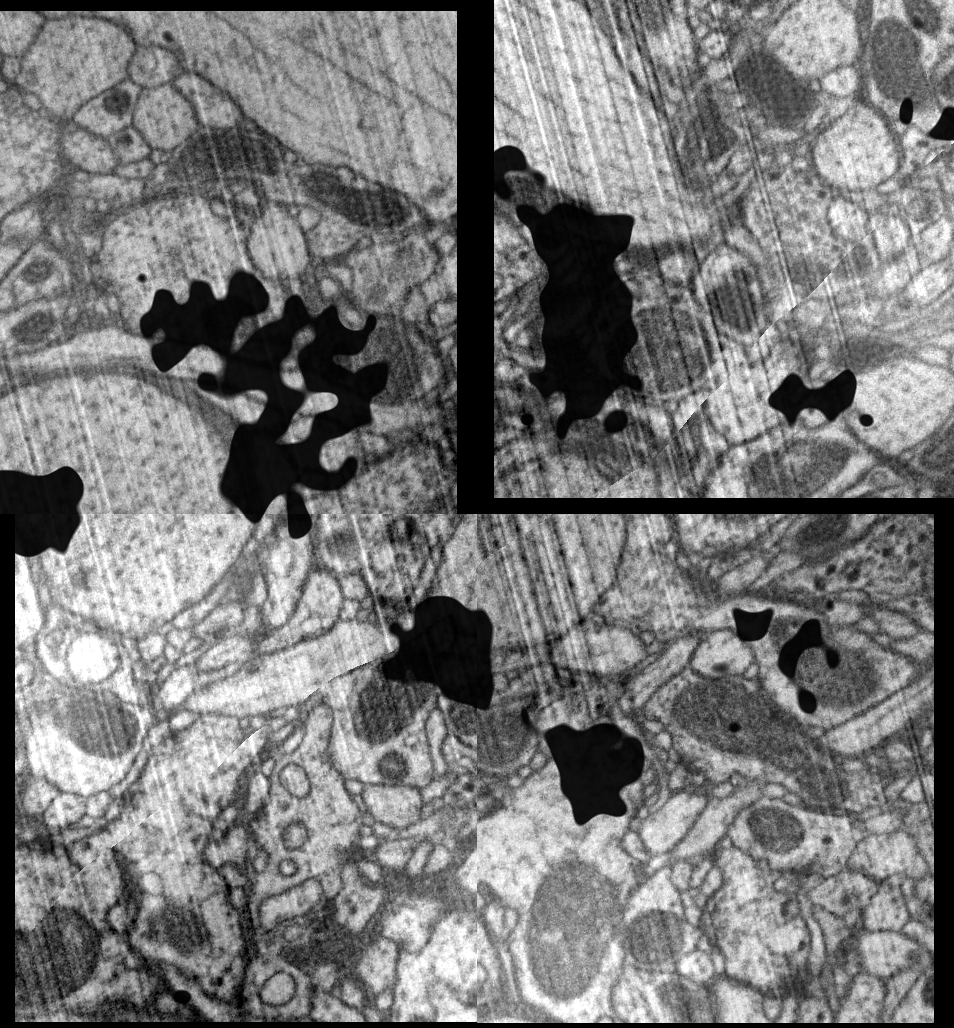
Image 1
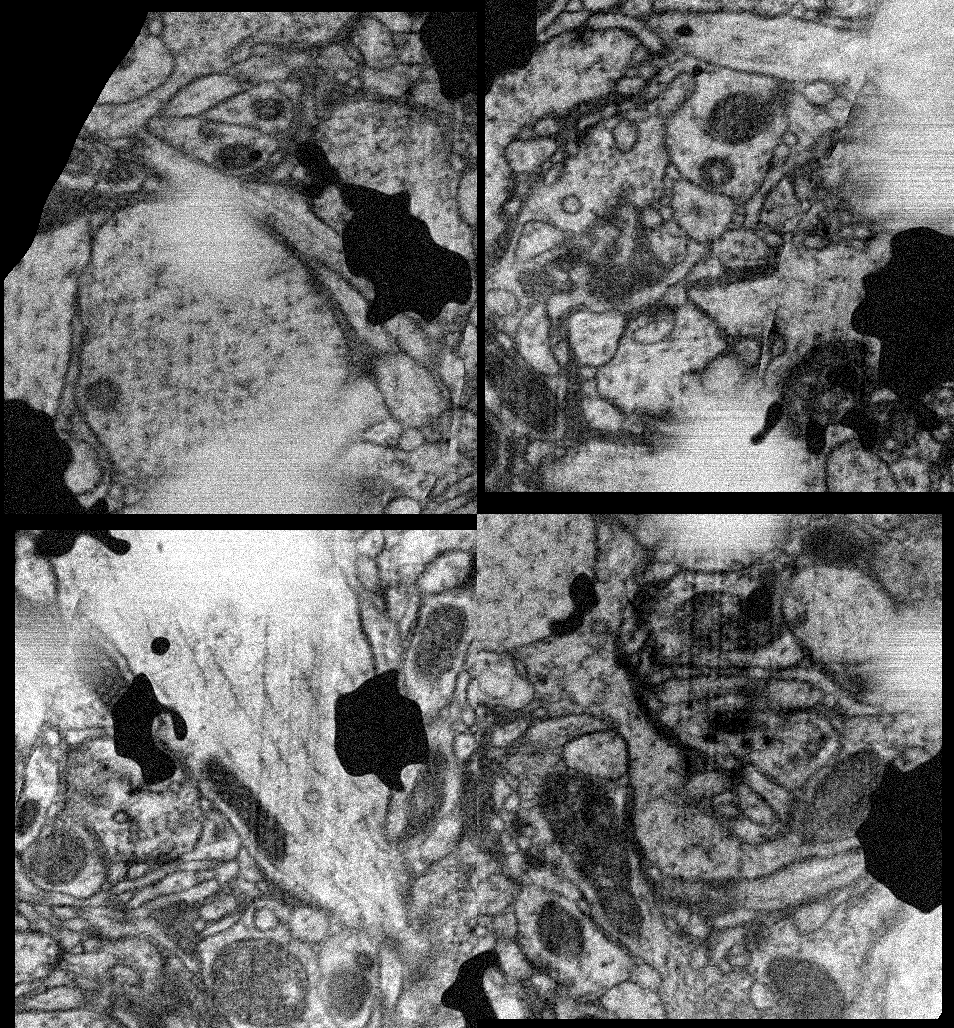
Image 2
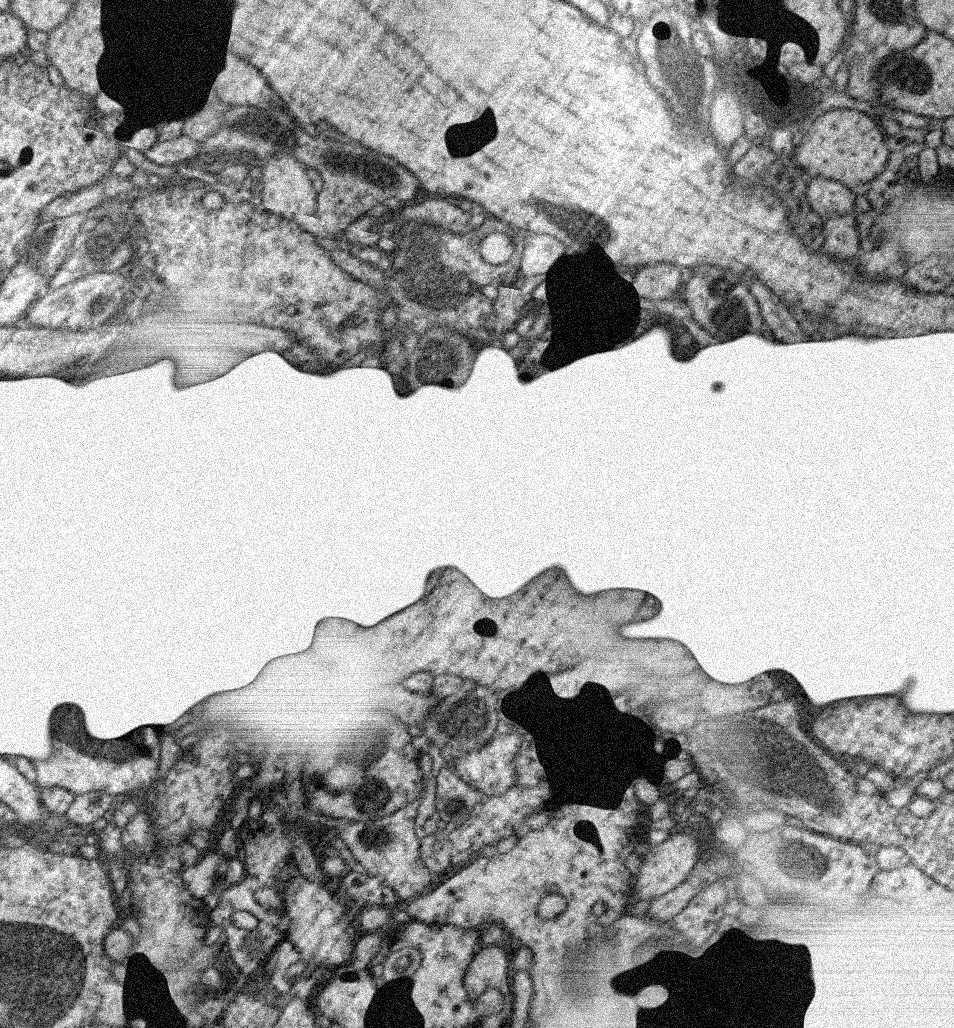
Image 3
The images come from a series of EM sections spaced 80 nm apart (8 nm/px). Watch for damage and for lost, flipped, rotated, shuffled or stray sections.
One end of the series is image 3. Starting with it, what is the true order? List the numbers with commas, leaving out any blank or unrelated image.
3, 2, 1

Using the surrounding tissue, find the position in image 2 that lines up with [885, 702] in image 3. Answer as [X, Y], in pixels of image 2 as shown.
[715, 843]

